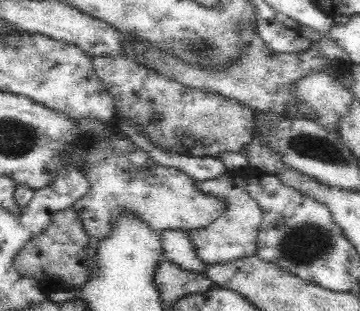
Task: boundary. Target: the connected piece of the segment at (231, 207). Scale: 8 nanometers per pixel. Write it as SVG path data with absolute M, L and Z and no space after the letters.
M225 169L225 173L215 179L196 181L198 190L215 195L226 204L225 213L212 221L208 227L185 230L192 245L196 247L196 255L206 265L228 263L256 254L256 240L262 220L262 209L249 195L246 187L247 182L242 178L242 175L239 175L238 170Z

